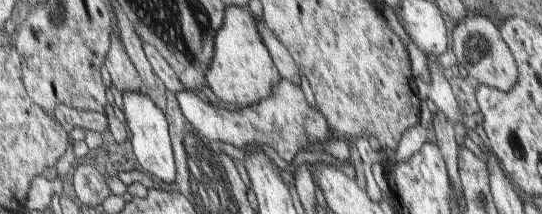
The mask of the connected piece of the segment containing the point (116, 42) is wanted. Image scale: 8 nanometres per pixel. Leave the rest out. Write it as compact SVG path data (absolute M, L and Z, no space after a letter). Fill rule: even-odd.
M112 36L112 46L106 57L106 68L111 77L111 84L119 93L126 91L139 93L143 90L141 80L133 69L120 38Z

